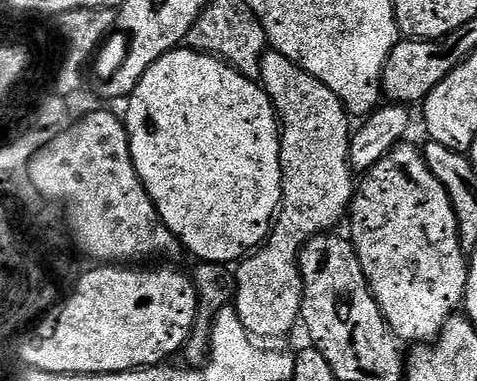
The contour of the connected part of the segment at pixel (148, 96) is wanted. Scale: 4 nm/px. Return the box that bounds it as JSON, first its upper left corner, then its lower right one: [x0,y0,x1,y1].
[125,48,283,264]

